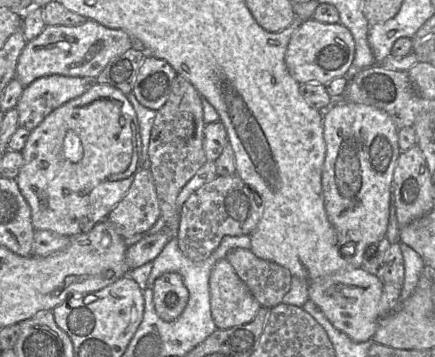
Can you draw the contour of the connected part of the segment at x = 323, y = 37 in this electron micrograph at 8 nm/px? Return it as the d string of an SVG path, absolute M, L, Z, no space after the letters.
M306 19L292 33L285 54L290 75L299 83L327 84L337 77L346 76L354 60L354 38L341 23L325 24Z

